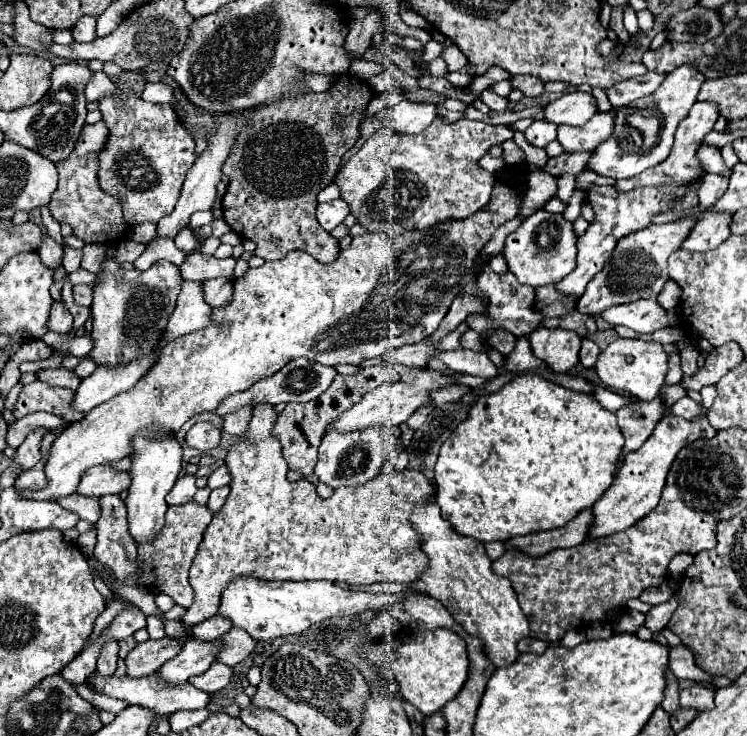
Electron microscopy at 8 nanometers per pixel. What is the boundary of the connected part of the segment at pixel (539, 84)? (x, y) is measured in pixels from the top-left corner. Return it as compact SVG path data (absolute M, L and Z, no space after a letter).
M523 75L523 77L513 77L511 79L511 85L519 91L523 91L525 97L539 97L543 93L543 81L537 79L537 77L529 77L529 75Z

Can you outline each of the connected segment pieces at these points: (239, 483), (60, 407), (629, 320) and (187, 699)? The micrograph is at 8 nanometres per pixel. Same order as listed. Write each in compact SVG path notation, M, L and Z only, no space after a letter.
M253 407L253 417L249 421L247 433L239 437L239 443L233 445L225 459L233 477L231 493L223 509L213 515L209 527L205 529L197 557L189 569L189 583L195 589L195 599L181 619L185 633L191 633L191 627L203 623L217 613L217 605L221 601L225 585L229 585L229 581L241 575L251 575L267 581L325 579L333 583L343 581L349 585L371 585L381 581L417 581L427 567L427 557L419 549L419 535L409 525L409 513L415 503L427 501L435 493L429 485L429 479L421 471L405 469L393 475L381 473L361 487L339 487L329 499L321 499L317 497L315 485L307 479L299 479L295 483L287 481L287 463L281 455L281 445L277 437L271 433L275 419L277 413L273 407Z
M33 381L21 389L19 399L13 405L13 415L21 419L29 413L45 411L57 417L65 417L65 421L69 423L81 421L83 413L77 413L77 409L73 409L73 393L75 391L71 389L51 387L41 381Z
M655 297L625 303L625 305L615 305L613 309L605 309L601 313L601 319L613 327L625 325L639 333L653 333L657 329L663 329L665 321L669 321L667 311L659 307Z
M153 673L149 677L139 677L139 679L123 675L123 677L93 677L91 681L99 693L115 697L115 699L123 699L131 705L145 705L147 709L153 709L157 713L157 717L171 715L179 709L201 709L201 707L207 707L207 703L209 703L209 693L195 689L189 681L185 685L169 685L167 681L161 681L161 677L157 677L157 673Z

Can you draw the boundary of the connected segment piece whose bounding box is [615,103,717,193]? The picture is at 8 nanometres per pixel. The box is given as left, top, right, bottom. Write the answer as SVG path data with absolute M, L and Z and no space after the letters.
M695 103L693 109L689 111L689 115L679 123L677 131L675 131L675 145L669 153L669 157L651 167L651 169L645 169L641 175L637 177L631 177L631 179L623 179L623 181L617 181L615 183L615 189L619 193L625 193L625 191L631 191L631 189L637 189L637 187L649 187L649 185L661 185L661 187L669 187L669 185L689 185L689 181L701 181L701 177L705 175L705 167L703 163L697 159L697 149L701 147L705 135L713 129L717 121L717 105L713 103Z

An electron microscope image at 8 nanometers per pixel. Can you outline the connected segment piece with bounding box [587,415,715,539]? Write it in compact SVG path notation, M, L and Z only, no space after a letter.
M675 415L663 417L657 423L651 437L637 451L631 451L623 457L623 465L617 471L613 485L593 503L593 507L591 507L593 521L589 525L587 539L609 537L613 533L629 529L631 525L635 525L637 521L647 517L649 511L653 511L659 503L661 491L665 487L665 477L667 477L669 467L671 467L673 459L677 457L677 453L683 447L687 447L689 443L693 443L697 439L711 439L713 435L715 435L715 429L709 425L707 417L701 417L701 421L683 421Z

